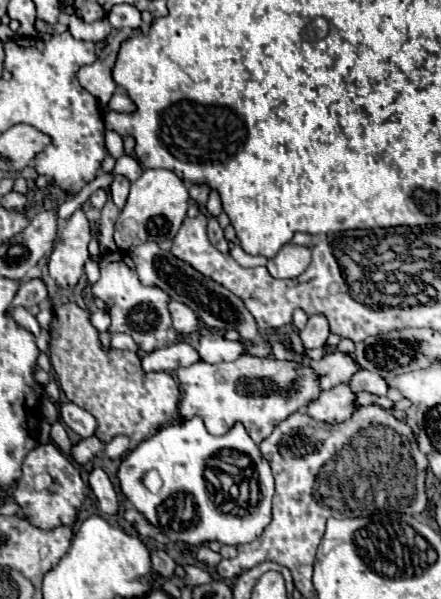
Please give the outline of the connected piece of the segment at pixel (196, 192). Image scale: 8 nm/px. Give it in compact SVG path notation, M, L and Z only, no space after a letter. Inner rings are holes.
M196 183L196 185L190 185L190 197L196 201L198 207L204 207L206 201L208 201L208 193L210 193L210 187L206 183Z

